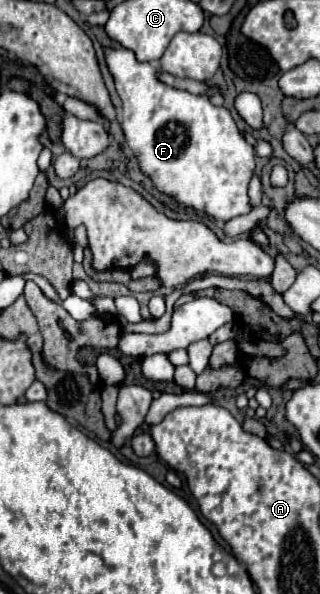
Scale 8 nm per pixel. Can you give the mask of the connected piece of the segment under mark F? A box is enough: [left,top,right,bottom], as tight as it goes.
[105,49,255,223]

